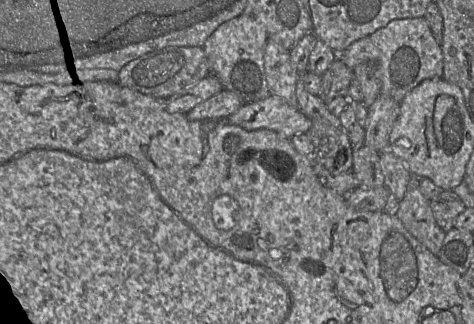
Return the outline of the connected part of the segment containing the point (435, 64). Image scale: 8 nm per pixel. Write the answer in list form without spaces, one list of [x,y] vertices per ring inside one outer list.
[[[424,16],[391,20],[385,27],[353,42],[346,50],[337,54],[353,70],[359,64],[375,61],[381,80],[381,94],[399,103],[423,80],[443,78],[442,47],[434,38]]]

